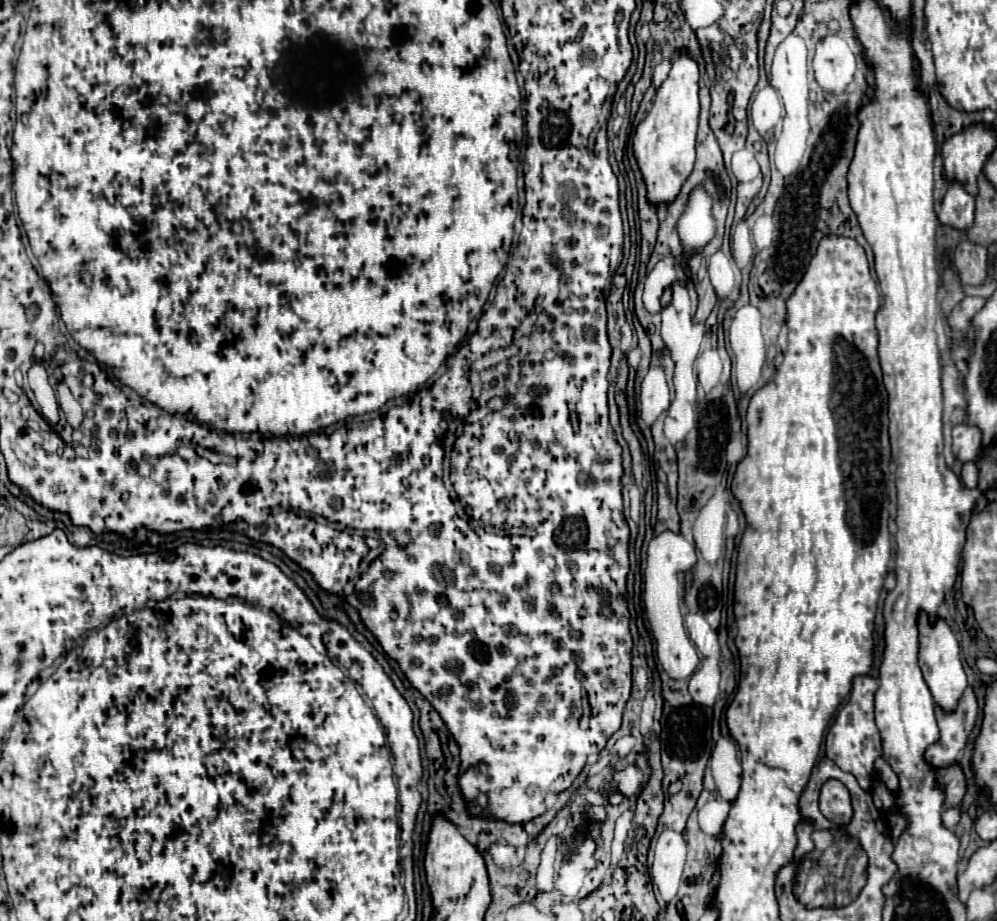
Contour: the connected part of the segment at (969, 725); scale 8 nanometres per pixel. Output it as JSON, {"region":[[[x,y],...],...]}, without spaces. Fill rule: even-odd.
{"region":[[[968,688],[954,712],[946,712],[938,704],[934,706],[934,712],[940,728],[940,740],[926,748],[924,758],[932,768],[946,768],[956,762],[956,756],[966,746],[968,734],[974,728],[978,714],[976,694],[972,688]]]}

